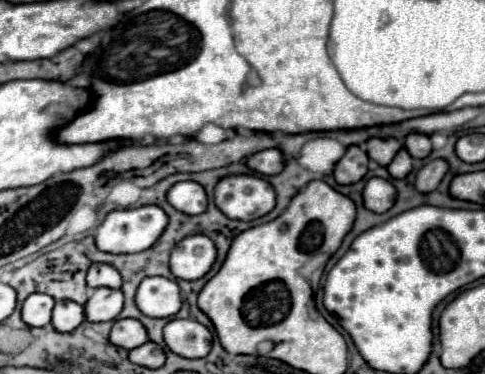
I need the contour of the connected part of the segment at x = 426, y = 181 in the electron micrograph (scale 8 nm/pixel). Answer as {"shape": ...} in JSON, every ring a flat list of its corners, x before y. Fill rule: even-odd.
{"shape":[[437,158,437,160,431,160,429,164,425,164,417,172,417,182,415,182,417,190,419,192,433,192,439,186,439,182,443,180,447,168,449,168,449,164,443,158]]}

